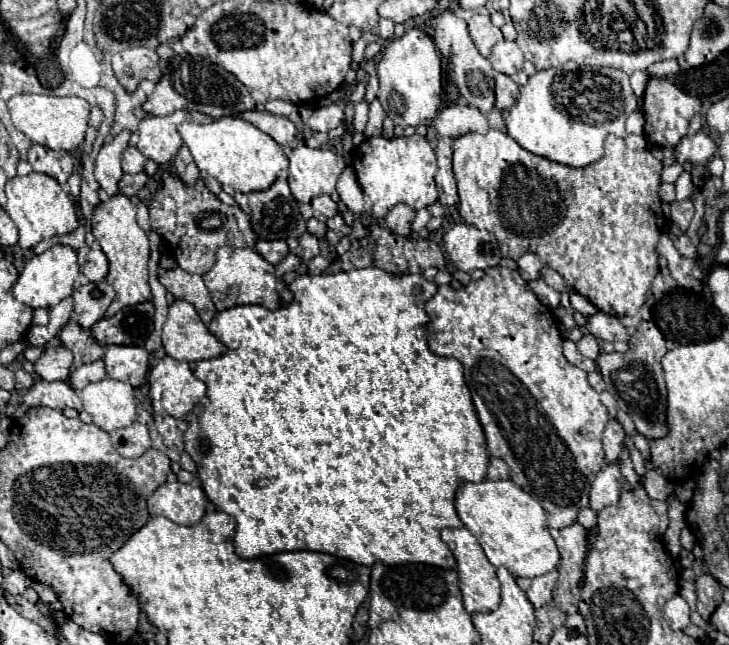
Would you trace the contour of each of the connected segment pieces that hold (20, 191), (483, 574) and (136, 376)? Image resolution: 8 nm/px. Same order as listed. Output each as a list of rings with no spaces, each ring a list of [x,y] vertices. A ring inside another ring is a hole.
[[[31,172],[27,176],[15,176],[13,180],[7,180],[5,184],[5,196],[7,196],[7,214],[15,222],[19,230],[19,246],[23,250],[29,250],[41,240],[49,240],[53,236],[65,236],[77,228],[77,210],[75,202],[53,176]]]
[[[445,528],[441,532],[441,538],[443,542],[451,548],[455,560],[457,560],[457,572],[459,572],[459,588],[461,588],[461,594],[463,594],[463,604],[465,604],[465,610],[469,614],[487,614],[487,612],[493,612],[497,610],[499,606],[499,592],[501,592],[501,586],[499,586],[499,580],[495,576],[495,566],[487,560],[483,548],[479,546],[477,538],[467,530],[467,528]]]
[[[107,346],[103,362],[109,378],[127,382],[133,388],[139,388],[141,384],[145,384],[145,376],[149,370],[149,352],[145,348]]]

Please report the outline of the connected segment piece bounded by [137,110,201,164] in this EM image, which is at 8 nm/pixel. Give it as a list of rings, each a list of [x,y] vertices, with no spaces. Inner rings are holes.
[[[179,110],[161,118],[159,116],[143,118],[139,122],[139,144],[137,144],[139,152],[145,158],[155,160],[159,164],[171,162],[171,158],[175,158],[175,154],[183,146],[183,140],[177,132],[177,126],[183,120],[201,120],[201,116]]]

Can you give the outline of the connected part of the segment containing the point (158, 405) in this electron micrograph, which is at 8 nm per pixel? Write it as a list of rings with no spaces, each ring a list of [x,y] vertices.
[[[171,356],[157,360],[151,366],[147,380],[149,380],[149,396],[153,402],[155,414],[169,414],[173,418],[185,418],[207,392],[207,386],[193,374],[189,362],[181,362]]]

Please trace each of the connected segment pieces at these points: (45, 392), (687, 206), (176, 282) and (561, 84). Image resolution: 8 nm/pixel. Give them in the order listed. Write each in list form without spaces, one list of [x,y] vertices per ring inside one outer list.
[[[37,378],[35,384],[23,396],[25,406],[49,406],[55,410],[75,408],[77,412],[83,410],[83,404],[77,392],[67,382],[47,382]]]
[[[683,200],[683,202],[673,202],[671,204],[671,220],[685,232],[689,222],[693,218],[693,204],[691,200]]]
[[[173,268],[173,270],[165,270],[159,276],[159,282],[167,288],[167,292],[171,292],[177,300],[185,300],[189,304],[195,306],[197,314],[201,316],[201,320],[205,324],[209,324],[213,320],[213,316],[217,314],[215,305],[209,296],[207,288],[202,276],[195,276],[185,272],[183,268]]]
[[[549,68],[535,72],[529,76],[529,82],[521,88],[517,102],[511,106],[505,124],[507,134],[517,140],[525,150],[549,158],[553,162],[561,162],[573,168],[589,166],[603,158],[603,140],[607,134],[615,134],[625,138],[625,118],[635,112],[637,98],[631,90],[629,76],[623,70],[613,68],[577,68],[577,70],[563,70],[563,68]]]

